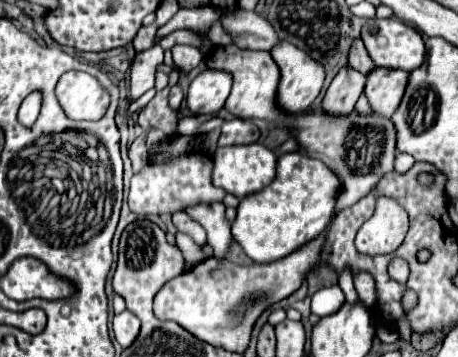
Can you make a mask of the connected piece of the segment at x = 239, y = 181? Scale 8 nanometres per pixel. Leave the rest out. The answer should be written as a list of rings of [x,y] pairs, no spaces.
[[[254,143],[254,145],[232,145],[232,147],[218,147],[214,151],[214,173],[212,181],[216,187],[222,187],[226,193],[232,193],[236,197],[246,197],[250,193],[262,191],[266,185],[270,185],[276,177],[276,163],[278,157],[272,149]]]

